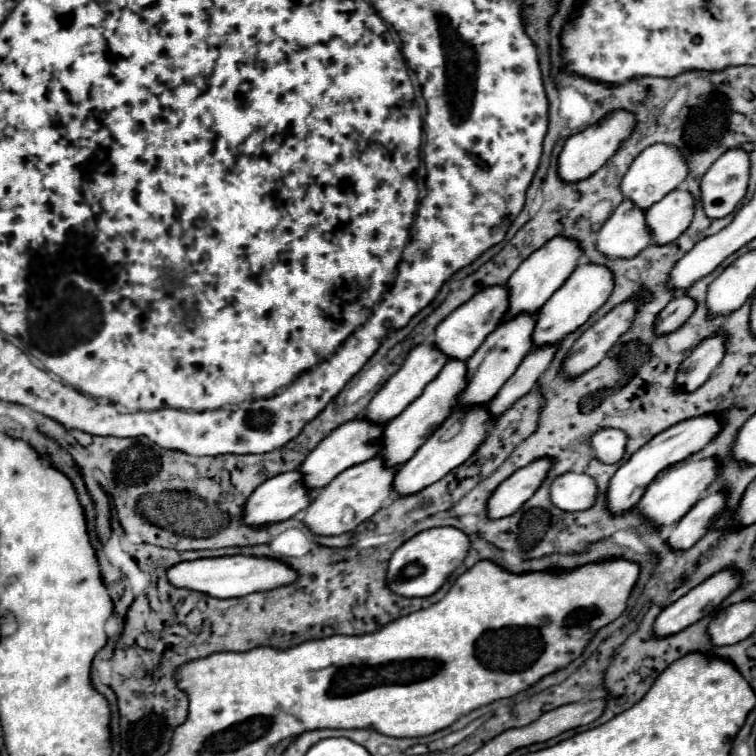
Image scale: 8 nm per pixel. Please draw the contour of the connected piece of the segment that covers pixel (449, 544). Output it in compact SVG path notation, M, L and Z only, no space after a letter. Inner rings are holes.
M435 527L421 531L393 551L385 583L395 595L401 597L429 597L463 563L467 551L469 551L469 537L455 527Z

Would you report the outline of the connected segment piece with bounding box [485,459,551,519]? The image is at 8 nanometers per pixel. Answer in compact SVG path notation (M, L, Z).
M537 459L531 465L515 471L507 477L487 499L487 517L489 519L503 519L513 515L543 483L551 463L549 459Z

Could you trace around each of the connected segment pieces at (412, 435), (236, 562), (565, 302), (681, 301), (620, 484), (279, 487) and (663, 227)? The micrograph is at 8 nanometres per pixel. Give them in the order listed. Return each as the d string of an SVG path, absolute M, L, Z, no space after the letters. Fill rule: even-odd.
M449 361L441 373L425 387L425 391L395 419L391 419L381 435L381 451L377 457L383 459L383 465L389 469L397 469L405 461L413 457L413 453L425 443L425 439L449 417L451 407L457 401L457 393L465 387L465 363L463 361Z
M219 557L219 559L195 559L195 561L181 561L167 569L167 581L171 587L199 591L209 597L217 599L231 599L243 597L255 591L269 591L287 583L293 583L297 573L277 559L263 559L263 557Z
M579 265L569 279L551 295L551 299L537 311L535 315L535 329L533 329L533 347L541 349L547 345L561 343L569 333L579 329L603 303L609 299L613 291L613 273L601 265Z
M685 293L675 297L659 315L657 315L657 321L655 321L655 333L657 335L667 335L667 333L673 333L675 329L679 329L687 319L689 315L693 313L695 309L695 301L691 297L687 297Z
M703 415L703 417L693 417L687 421L681 421L673 427L669 427L667 431L655 435L645 447L641 447L637 453L633 453L613 475L613 479L609 481L609 489L605 495L605 509L611 515L623 515L625 511L633 509L635 503L641 499L641 495L645 493L647 485L657 477L659 471L667 469L673 463L679 463L683 459L687 459L691 453L701 451L707 443L713 441L713 437L721 431L719 419L717 415Z
M299 471L281 473L273 479L267 479L249 495L243 507L241 523L261 529L271 523L287 521L309 507L309 501L311 495L305 491Z
M671 191L665 199L645 211L645 223L655 245L675 241L693 219L693 197L689 191Z

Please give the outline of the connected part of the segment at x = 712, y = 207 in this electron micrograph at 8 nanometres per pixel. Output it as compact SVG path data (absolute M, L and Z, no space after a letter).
M729 149L701 177L701 205L705 215L721 219L743 199L749 181L749 155Z

